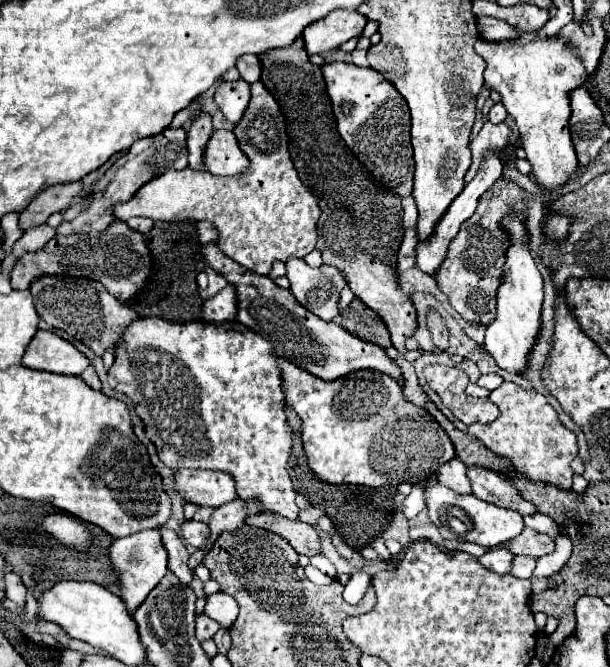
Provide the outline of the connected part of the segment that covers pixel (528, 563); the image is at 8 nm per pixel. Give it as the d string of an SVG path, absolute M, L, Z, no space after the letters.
M515 557L513 559L513 569L511 569L511 575L515 577L521 577L521 579L527 579L531 577L533 569L535 569L535 563L537 563L537 557Z

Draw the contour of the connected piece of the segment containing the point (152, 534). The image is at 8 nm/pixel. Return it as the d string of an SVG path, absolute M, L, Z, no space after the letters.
M149 529L149 531L137 531L137 533L123 537L123 539L115 539L113 545L109 547L109 555L111 555L113 567L119 573L121 599L125 601L129 613L133 613L145 601L149 591L167 573L167 551L161 543L161 535L157 529Z

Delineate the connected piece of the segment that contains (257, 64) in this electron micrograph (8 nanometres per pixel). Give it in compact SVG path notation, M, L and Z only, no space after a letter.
M243 55L239 61L237 61L237 69L241 73L241 79L247 81L247 83L255 83L261 79L261 61L257 55Z

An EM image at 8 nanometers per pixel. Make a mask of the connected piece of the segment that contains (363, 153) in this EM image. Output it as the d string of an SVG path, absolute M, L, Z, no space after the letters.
M325 63L321 67L327 93L337 119L337 131L367 171L395 195L403 199L413 191L413 155L411 155L411 115L405 99L397 89L373 71L371 67L357 67L353 63Z

